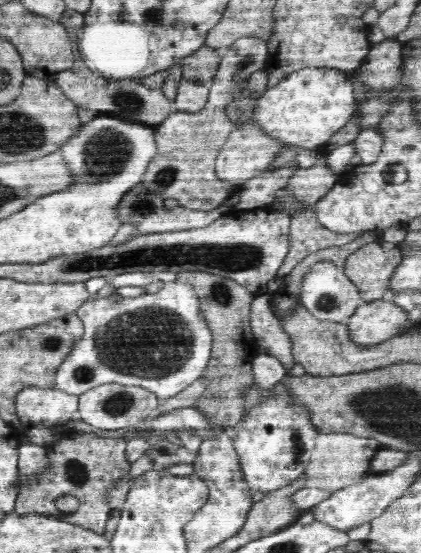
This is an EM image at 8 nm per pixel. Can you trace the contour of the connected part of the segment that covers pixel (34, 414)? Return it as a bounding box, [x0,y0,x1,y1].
[16,386,79,429]

